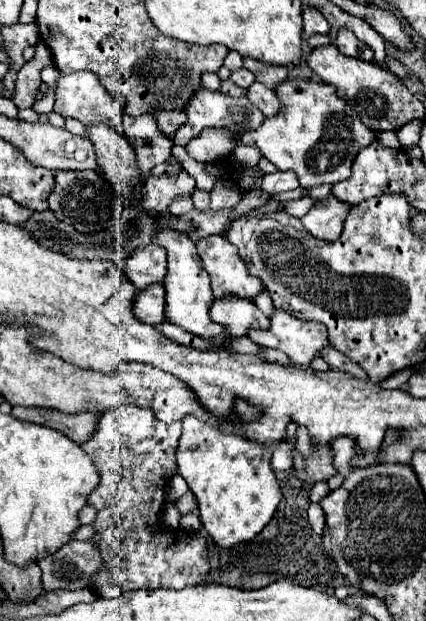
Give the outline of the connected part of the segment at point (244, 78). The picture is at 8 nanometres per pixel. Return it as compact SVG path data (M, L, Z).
M240 68L240 70L232 72L230 80L232 80L236 86L240 86L240 88L248 88L248 86L252 86L252 82L254 82L254 74L248 72L246 68Z

